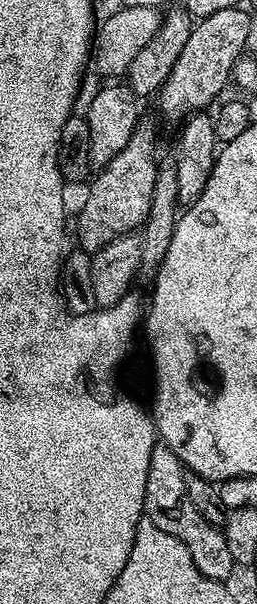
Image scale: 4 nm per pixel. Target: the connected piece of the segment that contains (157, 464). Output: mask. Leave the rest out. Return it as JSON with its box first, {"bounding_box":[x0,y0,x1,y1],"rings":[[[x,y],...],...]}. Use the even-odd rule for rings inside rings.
{"bounding_box":[144,444,235,580],"rings":[[[164,444],[154,445],[151,452],[151,464],[147,468],[144,517],[151,524],[155,524],[155,528],[179,539],[191,552],[195,565],[208,578],[225,580],[228,579],[228,574],[235,570],[231,548],[227,548],[224,533],[211,525],[192,498],[187,496],[185,466],[179,456],[175,456],[175,452],[171,452],[171,448]]]}

